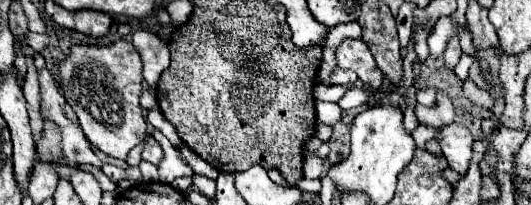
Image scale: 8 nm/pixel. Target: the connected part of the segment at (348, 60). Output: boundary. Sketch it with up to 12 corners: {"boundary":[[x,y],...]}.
{"boundary":[[345,39],[337,49],[337,65],[351,69],[365,89],[383,83],[363,39]]}

